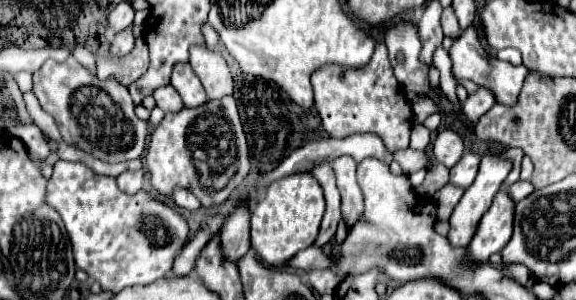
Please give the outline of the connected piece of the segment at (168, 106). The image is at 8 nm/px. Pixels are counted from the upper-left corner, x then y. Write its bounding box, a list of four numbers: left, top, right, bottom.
[153,85,183,112]

